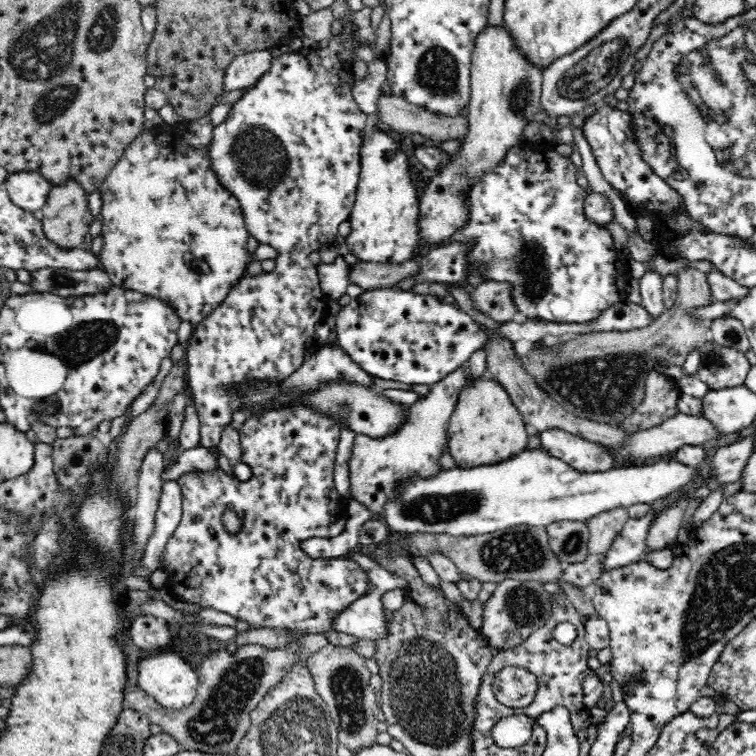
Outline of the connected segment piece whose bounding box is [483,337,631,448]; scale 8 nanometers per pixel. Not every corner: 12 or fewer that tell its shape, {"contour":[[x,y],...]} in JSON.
{"contour":[[508,337],[485,342],[486,374],[524,423],[566,430],[611,448],[631,434],[580,418],[524,369]]}

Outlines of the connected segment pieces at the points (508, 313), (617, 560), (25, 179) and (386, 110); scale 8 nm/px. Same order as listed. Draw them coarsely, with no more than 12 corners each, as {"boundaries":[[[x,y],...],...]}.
{"boundaries":[[[486,280],[470,294],[499,323],[516,314],[512,285]],[[656,514],[629,519],[606,553],[603,572],[645,561]],[[9,173],[12,202],[35,214],[51,186],[40,173]],[[381,94],[377,116],[395,135],[464,138],[469,120]]]}

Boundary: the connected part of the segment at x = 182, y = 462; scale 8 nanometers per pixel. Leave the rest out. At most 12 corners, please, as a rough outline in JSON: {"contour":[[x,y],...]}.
{"contour":[[184,448],[164,470],[162,482],[177,480],[186,472],[218,468],[211,448]]}

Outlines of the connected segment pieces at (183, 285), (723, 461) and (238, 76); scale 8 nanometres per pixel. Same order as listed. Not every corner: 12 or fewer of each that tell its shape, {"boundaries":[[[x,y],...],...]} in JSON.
{"boundaries":[[[146,128],[99,191],[116,286],[199,325],[246,275],[209,145]],[[753,435],[718,448],[710,462],[711,485],[740,479]],[[269,50],[234,58],[223,93],[254,87],[272,68]]]}

